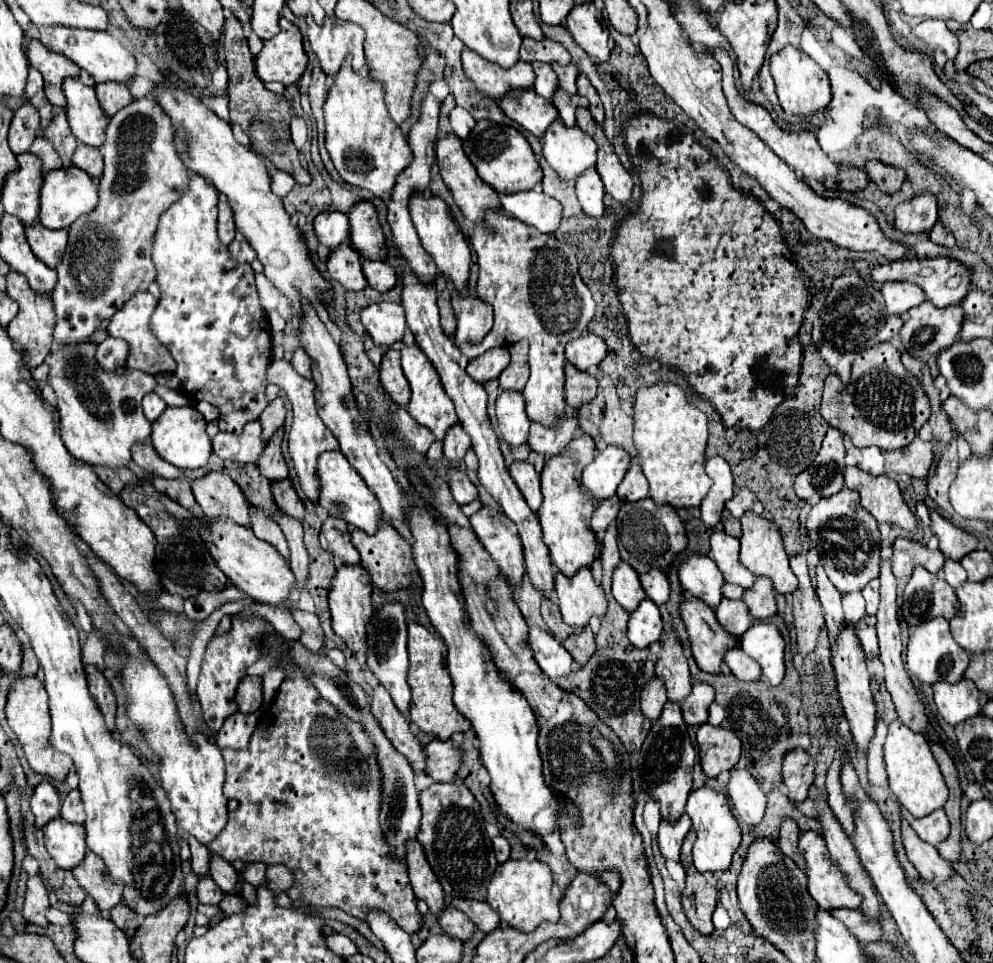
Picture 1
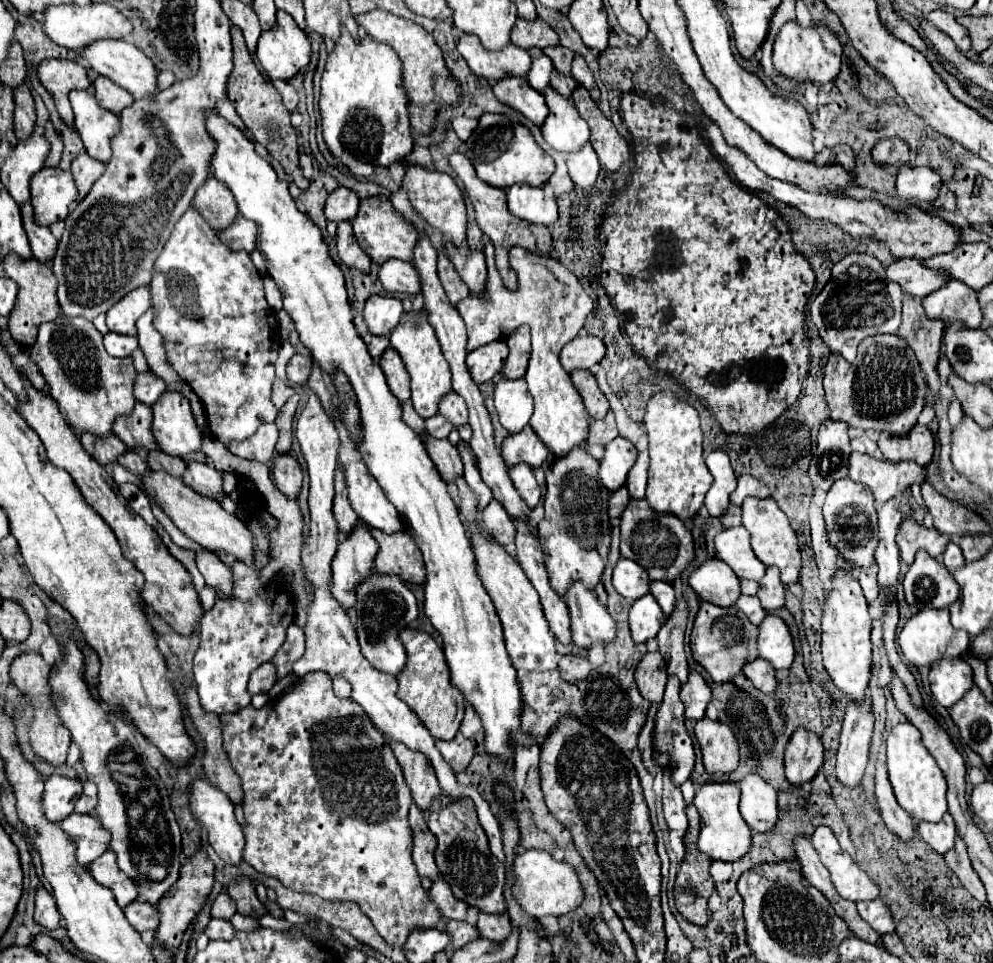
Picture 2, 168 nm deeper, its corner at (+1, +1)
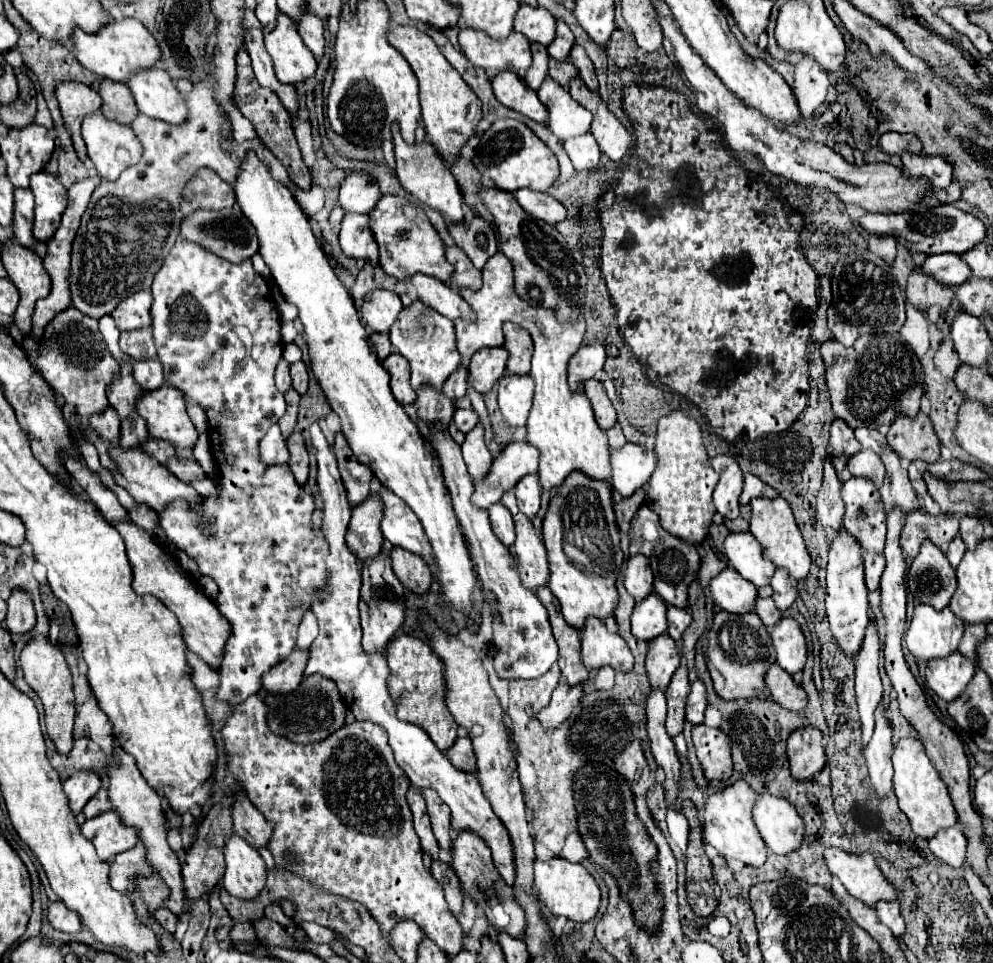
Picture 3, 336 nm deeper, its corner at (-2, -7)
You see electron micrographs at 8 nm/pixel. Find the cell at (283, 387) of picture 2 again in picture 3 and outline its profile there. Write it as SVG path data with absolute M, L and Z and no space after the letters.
M282 358L282 360L278 362L278 366L276 366L276 386L278 386L280 392L288 390L290 384L292 384L292 380L290 380L290 372L288 372L288 366L290 366L290 364L286 364L284 358Z

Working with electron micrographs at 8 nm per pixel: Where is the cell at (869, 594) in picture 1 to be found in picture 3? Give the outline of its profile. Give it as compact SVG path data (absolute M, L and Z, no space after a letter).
M866 552L864 554L864 568L866 568L866 586L870 592L876 592L880 586L880 576L884 572L884 556Z

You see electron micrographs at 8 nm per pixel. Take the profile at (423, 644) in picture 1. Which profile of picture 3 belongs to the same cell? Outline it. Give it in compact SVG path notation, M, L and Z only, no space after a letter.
M398 636L388 644L386 660L390 668L388 676L388 688L394 696L396 714L404 722L412 722L426 730L426 734L432 738L432 742L446 752L456 742L456 730L458 724L450 716L450 710L446 706L444 694L444 666L438 660L438 656L432 652L432 648L414 636Z

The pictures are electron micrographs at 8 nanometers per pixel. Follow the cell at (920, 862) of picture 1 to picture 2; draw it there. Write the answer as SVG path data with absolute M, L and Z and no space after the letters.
M877 764L877 772L875 772L875 796L877 796L877 804L881 810L881 818L887 824L887 828L897 834L901 840L909 842L917 838L915 832L915 822L913 816L903 810L893 794L891 782L887 778L887 768L883 764Z

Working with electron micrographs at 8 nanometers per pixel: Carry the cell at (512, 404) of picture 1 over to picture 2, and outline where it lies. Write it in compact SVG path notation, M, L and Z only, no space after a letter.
M501 380L495 386L495 408L501 426L509 434L521 432L533 414L533 400L525 380Z

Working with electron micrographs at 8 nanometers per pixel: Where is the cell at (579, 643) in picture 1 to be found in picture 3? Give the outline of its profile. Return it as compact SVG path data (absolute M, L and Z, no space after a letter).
M560 682L556 686L556 690L552 692L550 704L546 708L542 708L542 712L538 712L538 720L540 724L548 730L548 728L558 728L558 724L566 722L568 716L572 714L572 710L580 704L582 698L582 686L568 686L566 682Z

